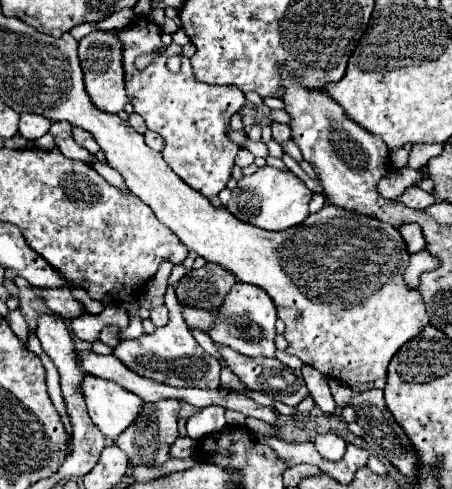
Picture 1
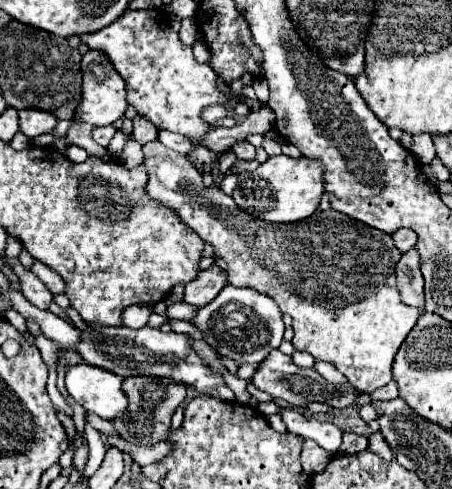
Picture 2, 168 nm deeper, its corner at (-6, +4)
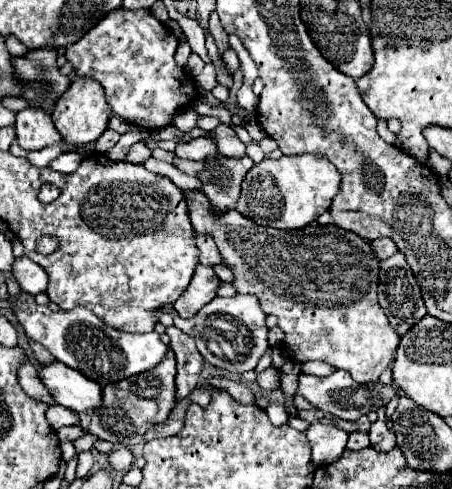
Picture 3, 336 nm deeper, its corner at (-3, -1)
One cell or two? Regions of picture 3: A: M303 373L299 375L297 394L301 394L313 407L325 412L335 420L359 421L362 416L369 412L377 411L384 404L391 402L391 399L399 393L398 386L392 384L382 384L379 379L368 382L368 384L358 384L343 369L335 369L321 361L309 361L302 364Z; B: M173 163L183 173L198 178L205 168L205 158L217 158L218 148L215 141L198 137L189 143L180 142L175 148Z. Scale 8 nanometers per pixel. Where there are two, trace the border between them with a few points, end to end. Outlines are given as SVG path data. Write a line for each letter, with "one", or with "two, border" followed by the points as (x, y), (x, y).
A: two, border (335, 371), (325, 376), (303, 373)
B: two, border (177, 156), (192, 160), (203, 160)

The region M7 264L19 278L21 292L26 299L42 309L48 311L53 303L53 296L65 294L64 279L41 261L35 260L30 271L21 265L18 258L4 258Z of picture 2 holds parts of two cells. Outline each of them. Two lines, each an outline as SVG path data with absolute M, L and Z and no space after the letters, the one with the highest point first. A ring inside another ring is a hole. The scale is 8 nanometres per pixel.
M4 258L5 264L7 264L19 278L21 284L21 292L25 295L26 299L42 309L48 311L53 303L53 296L46 285L32 273L32 270L28 271L21 265L18 258Z
M35 260L31 270L46 285L52 296L65 294L66 283L64 283L64 279L55 271L51 271L50 267L47 267L41 261Z

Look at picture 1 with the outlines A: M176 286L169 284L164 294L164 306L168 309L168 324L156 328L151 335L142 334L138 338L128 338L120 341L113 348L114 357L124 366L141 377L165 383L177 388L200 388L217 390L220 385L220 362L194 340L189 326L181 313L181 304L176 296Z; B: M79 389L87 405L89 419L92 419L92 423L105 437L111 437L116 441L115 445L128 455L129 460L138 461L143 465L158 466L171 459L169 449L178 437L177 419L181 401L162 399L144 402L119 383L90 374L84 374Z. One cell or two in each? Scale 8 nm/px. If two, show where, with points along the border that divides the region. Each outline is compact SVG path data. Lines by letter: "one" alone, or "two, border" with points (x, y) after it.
A: one
B: two, border (145, 402), (134, 421), (114, 439)

